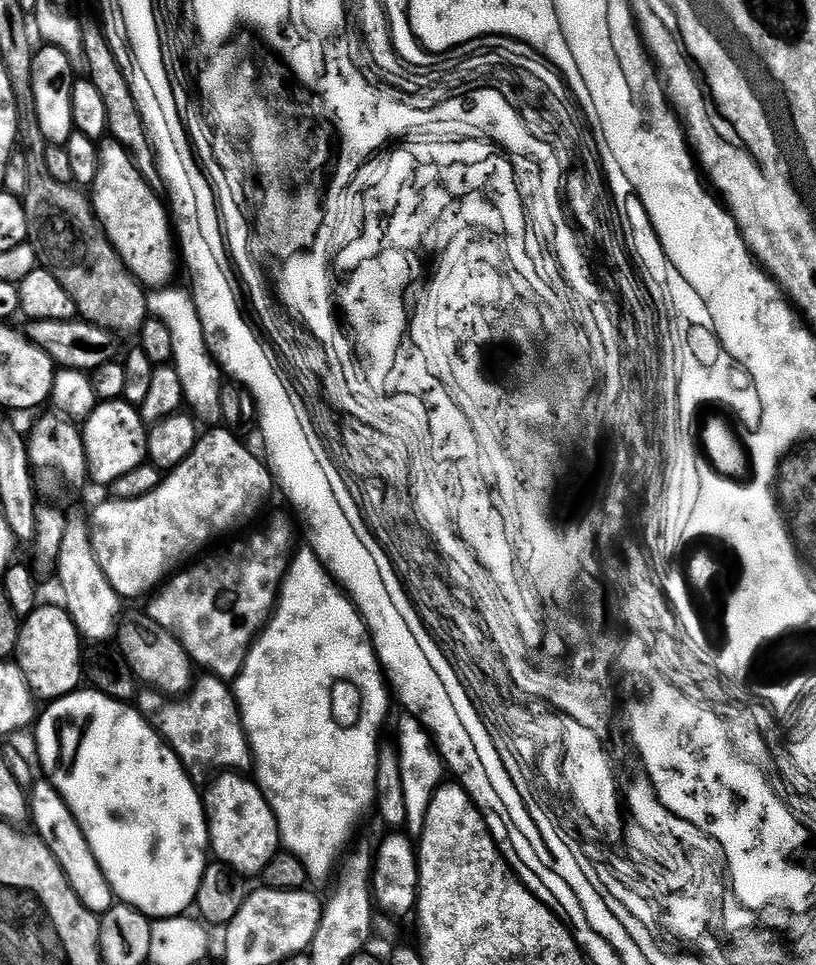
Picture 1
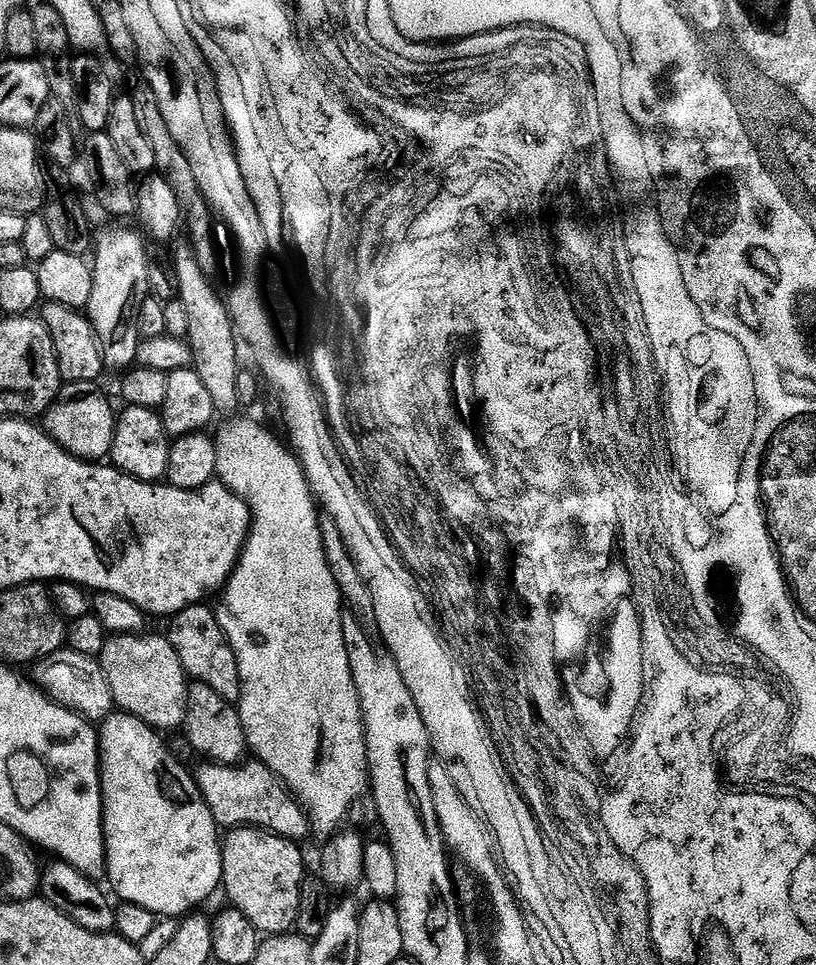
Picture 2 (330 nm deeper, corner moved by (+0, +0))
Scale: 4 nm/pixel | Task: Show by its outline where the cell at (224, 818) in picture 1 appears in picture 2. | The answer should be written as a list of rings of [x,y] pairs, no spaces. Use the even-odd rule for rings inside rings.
[[[233,828],[223,837],[222,851],[224,854],[224,878],[222,892],[228,895],[227,903],[237,908],[256,928],[257,933],[269,937],[283,936],[291,933],[296,926],[300,888],[306,879],[304,873],[304,856],[300,853],[301,845],[290,841],[284,836],[275,836],[263,828]]]

